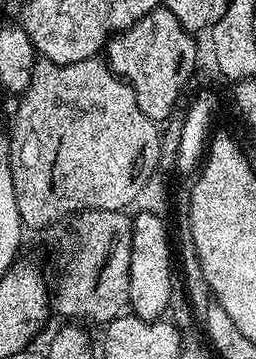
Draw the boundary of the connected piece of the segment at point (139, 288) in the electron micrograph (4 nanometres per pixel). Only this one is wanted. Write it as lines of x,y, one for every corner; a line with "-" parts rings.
140,210
132,218
133,253
129,269
130,310
139,319
159,321
168,314
170,281
173,276
173,239
167,236
167,223
162,214

